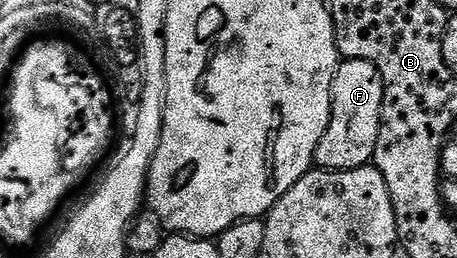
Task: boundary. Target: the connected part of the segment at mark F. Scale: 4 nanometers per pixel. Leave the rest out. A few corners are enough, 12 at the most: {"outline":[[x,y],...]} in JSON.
{"outline":[[346,59],[332,82],[321,171],[372,163],[384,82],[370,61]]}

